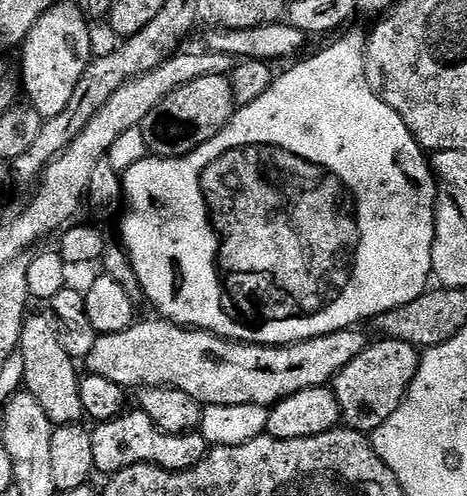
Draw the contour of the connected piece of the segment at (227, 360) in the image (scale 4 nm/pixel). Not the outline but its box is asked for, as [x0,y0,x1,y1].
[84,319,368,407]

